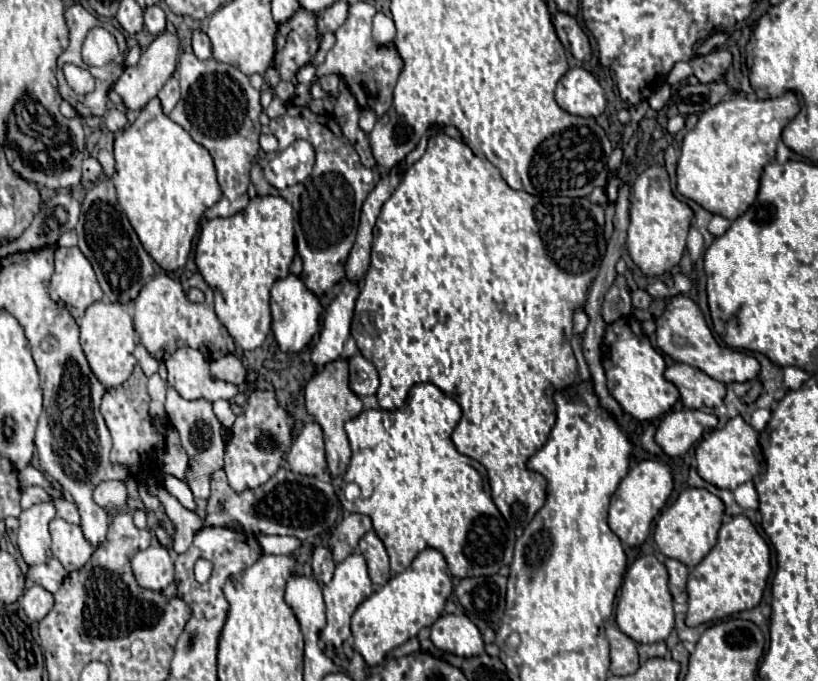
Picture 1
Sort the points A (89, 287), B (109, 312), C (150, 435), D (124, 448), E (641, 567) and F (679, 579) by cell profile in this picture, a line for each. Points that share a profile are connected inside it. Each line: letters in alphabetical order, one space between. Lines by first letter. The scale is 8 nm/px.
A
B
C D
E
F

